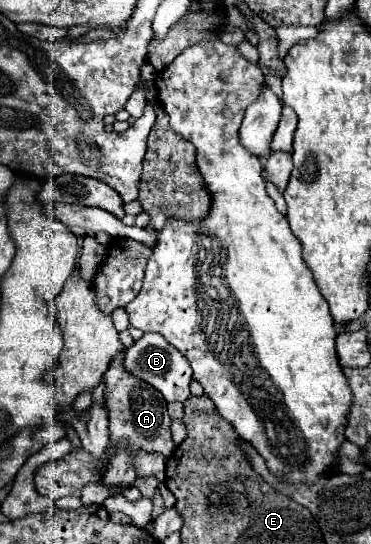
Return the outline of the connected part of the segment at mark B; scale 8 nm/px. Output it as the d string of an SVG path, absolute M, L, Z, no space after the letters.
M143 334L131 348L125 350L125 368L143 378L153 388L157 388L167 402L185 402L189 398L189 382L191 382L191 366L185 356L175 350L161 334Z

